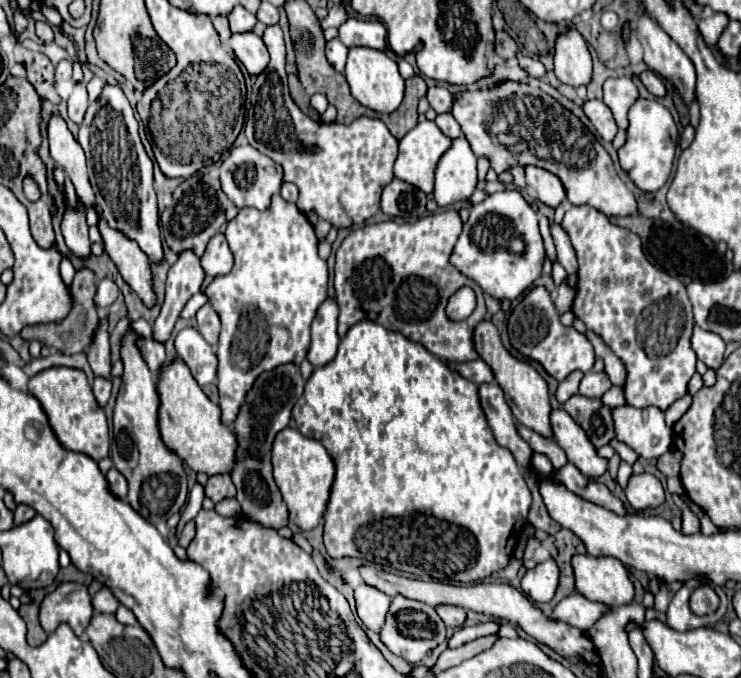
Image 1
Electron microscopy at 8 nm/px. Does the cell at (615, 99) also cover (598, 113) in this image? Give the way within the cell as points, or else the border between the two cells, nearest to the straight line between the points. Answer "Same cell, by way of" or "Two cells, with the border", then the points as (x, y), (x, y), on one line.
Two cells, with the border (602, 99), (602, 101), (605, 103), (605, 106), (608, 106), (609, 110), (611, 110), (613, 118), (615, 119), (615, 122), (617, 123), (619, 130)

